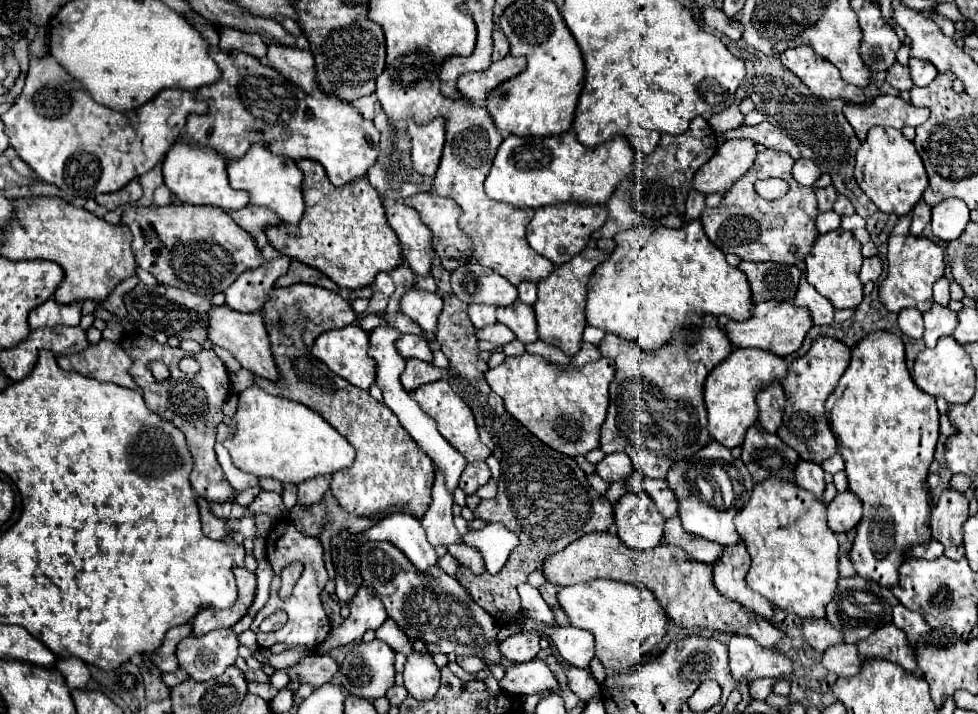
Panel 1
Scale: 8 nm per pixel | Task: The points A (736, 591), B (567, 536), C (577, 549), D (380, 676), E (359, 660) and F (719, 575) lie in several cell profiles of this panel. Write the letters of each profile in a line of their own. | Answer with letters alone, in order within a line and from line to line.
A F
B
C
D E

